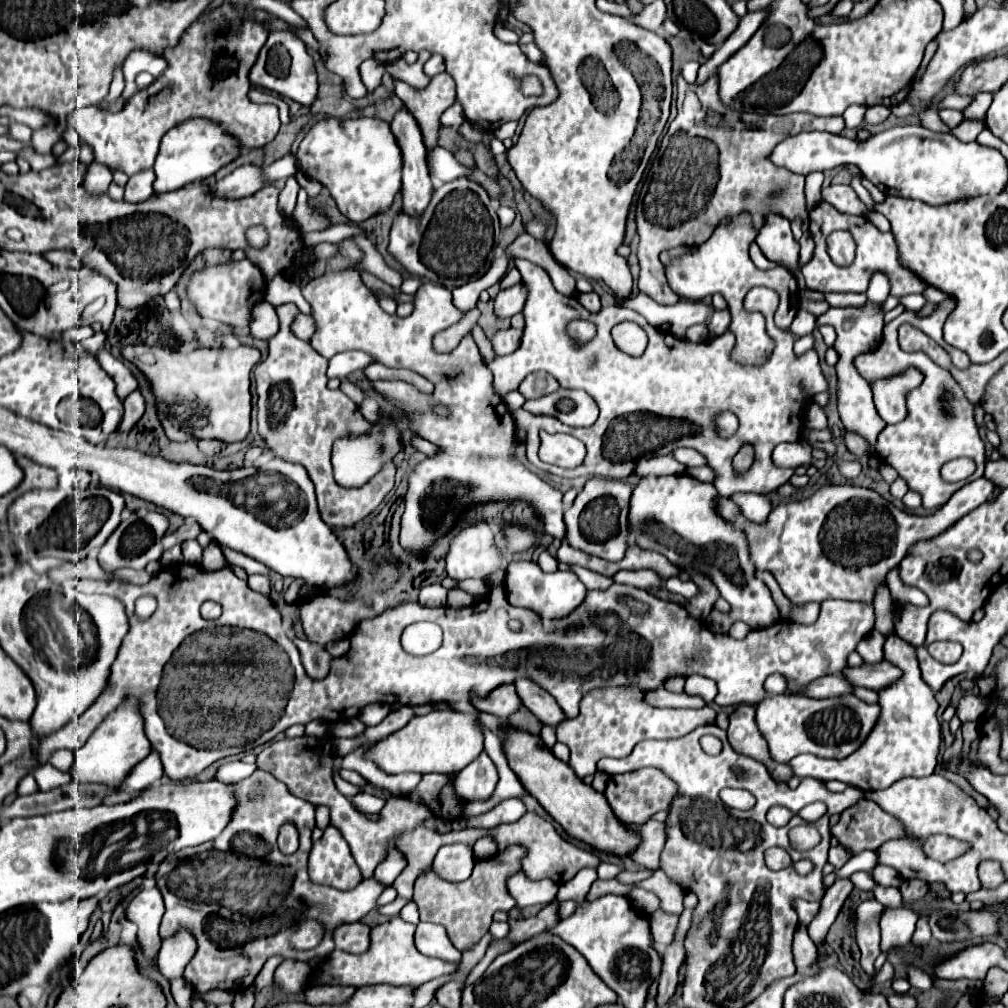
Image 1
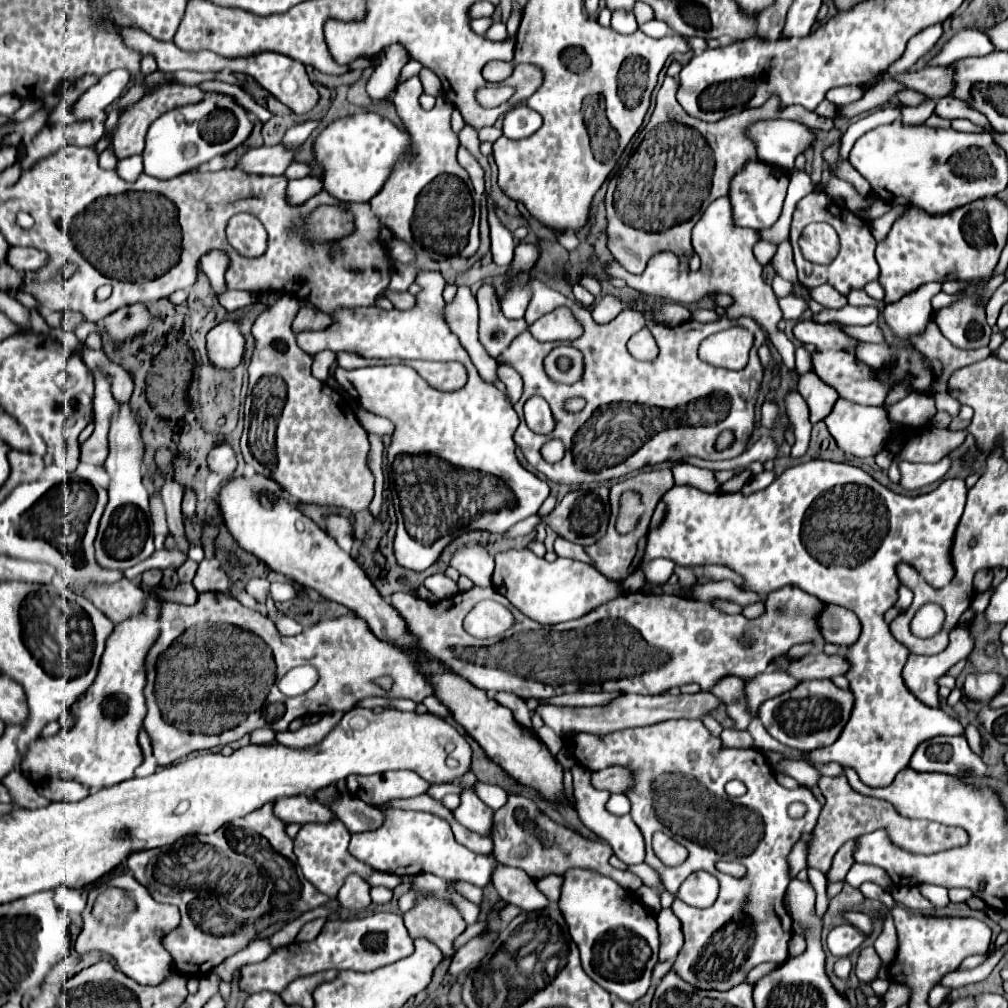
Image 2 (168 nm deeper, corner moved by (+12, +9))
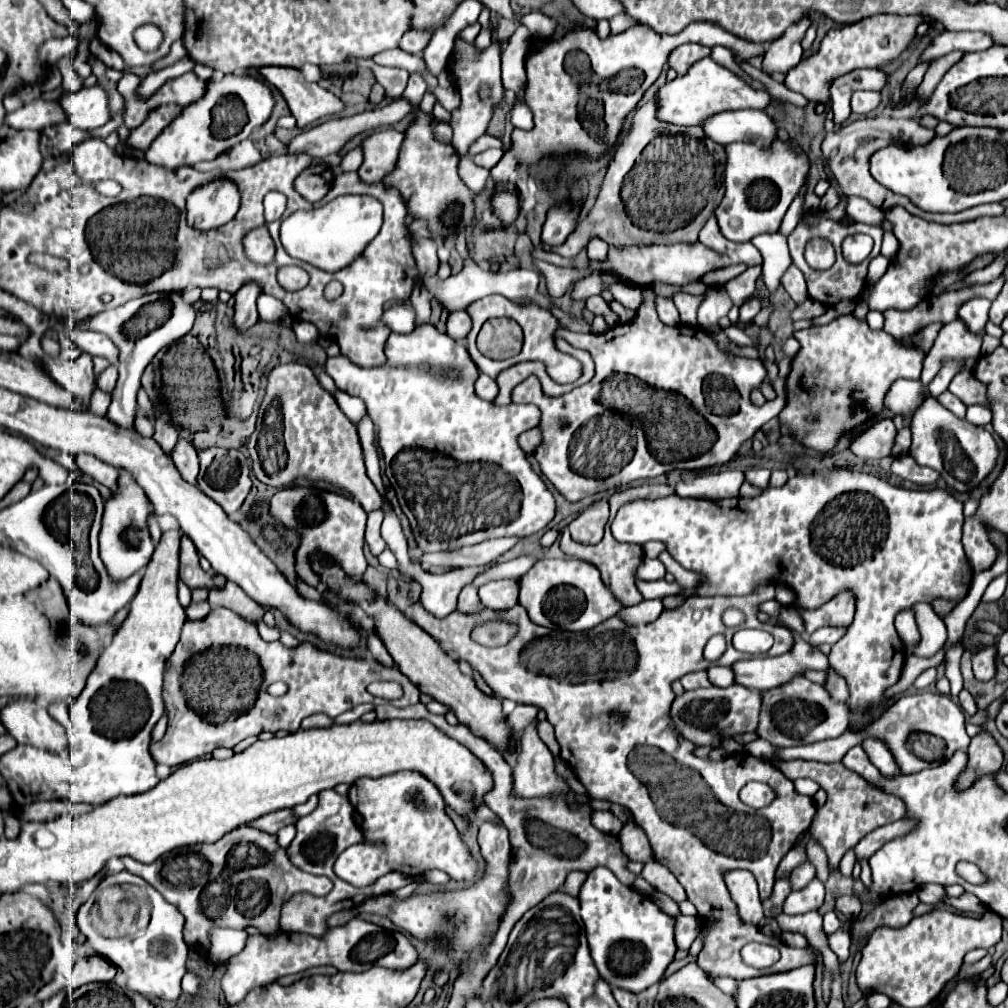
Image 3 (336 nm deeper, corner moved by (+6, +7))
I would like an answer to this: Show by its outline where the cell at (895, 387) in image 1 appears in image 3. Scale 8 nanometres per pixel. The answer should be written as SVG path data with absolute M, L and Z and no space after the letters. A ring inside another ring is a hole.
M929 397L915 411L911 421L911 431L913 431L913 445L909 447L909 455L919 465L935 469L941 475L941 479L959 493L977 489L981 481L993 471L999 459L999 447L993 435L985 427L977 427L967 423L965 419L955 417L933 397Z

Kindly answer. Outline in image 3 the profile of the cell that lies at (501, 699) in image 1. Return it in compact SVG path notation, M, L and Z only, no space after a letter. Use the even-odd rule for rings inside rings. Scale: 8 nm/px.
M535 723L519 737L519 751L513 765L513 793L517 797L551 797L569 787L555 775L555 759L539 739Z

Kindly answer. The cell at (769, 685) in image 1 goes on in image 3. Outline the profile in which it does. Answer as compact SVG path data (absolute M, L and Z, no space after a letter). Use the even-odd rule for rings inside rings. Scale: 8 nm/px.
M821 627L821 629L817 629L817 631L809 637L809 643L815 645L815 647L821 645L821 643L835 645L843 635L845 635L843 627Z

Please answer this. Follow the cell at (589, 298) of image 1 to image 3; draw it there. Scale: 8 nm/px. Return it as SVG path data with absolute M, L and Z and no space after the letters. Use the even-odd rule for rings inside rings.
M599 295L589 297L585 305L587 305L587 309L589 309L593 315L601 315L601 317L607 321L607 325L609 325L609 327L617 325L617 321L619 321L617 313L613 313L613 311L611 311L611 307L607 305L607 301L605 301L603 297L599 297Z

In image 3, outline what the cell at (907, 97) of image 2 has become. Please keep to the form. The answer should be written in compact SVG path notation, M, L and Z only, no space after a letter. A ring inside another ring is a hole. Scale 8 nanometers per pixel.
M855 91L851 97L851 111L853 113L869 113L879 105L881 97L875 91Z

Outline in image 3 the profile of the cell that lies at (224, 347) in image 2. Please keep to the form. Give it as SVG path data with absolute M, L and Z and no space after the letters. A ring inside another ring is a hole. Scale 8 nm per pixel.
M243 285L239 293L235 293L235 327L237 329L249 329L257 323L257 297L261 295L259 285Z

